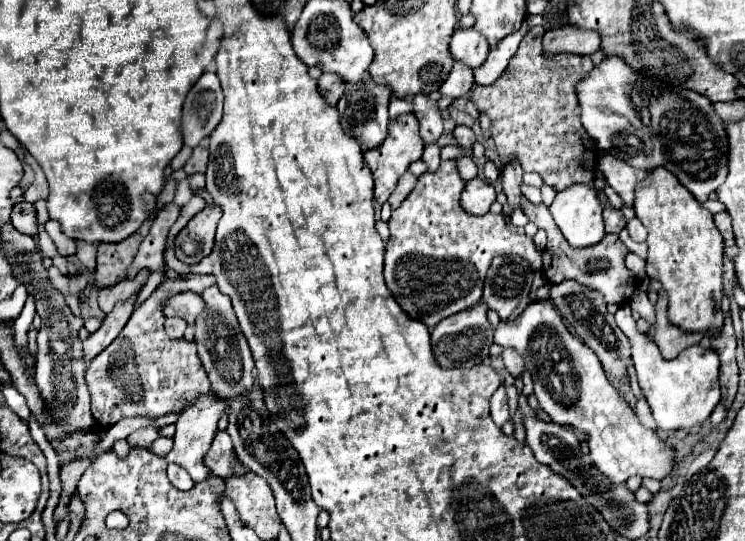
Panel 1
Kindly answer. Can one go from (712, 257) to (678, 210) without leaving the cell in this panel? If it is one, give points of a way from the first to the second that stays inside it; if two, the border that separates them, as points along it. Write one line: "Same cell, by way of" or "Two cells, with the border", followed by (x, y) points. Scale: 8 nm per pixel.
Same cell, by way of (696, 234)

